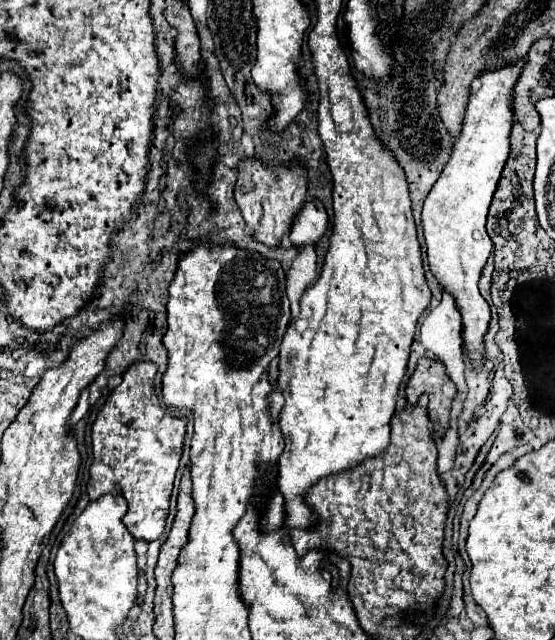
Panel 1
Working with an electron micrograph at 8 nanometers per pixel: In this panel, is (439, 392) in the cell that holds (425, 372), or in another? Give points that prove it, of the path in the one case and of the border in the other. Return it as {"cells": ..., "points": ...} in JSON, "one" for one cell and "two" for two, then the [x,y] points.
{"cells":"one","points":[[434,380]]}

